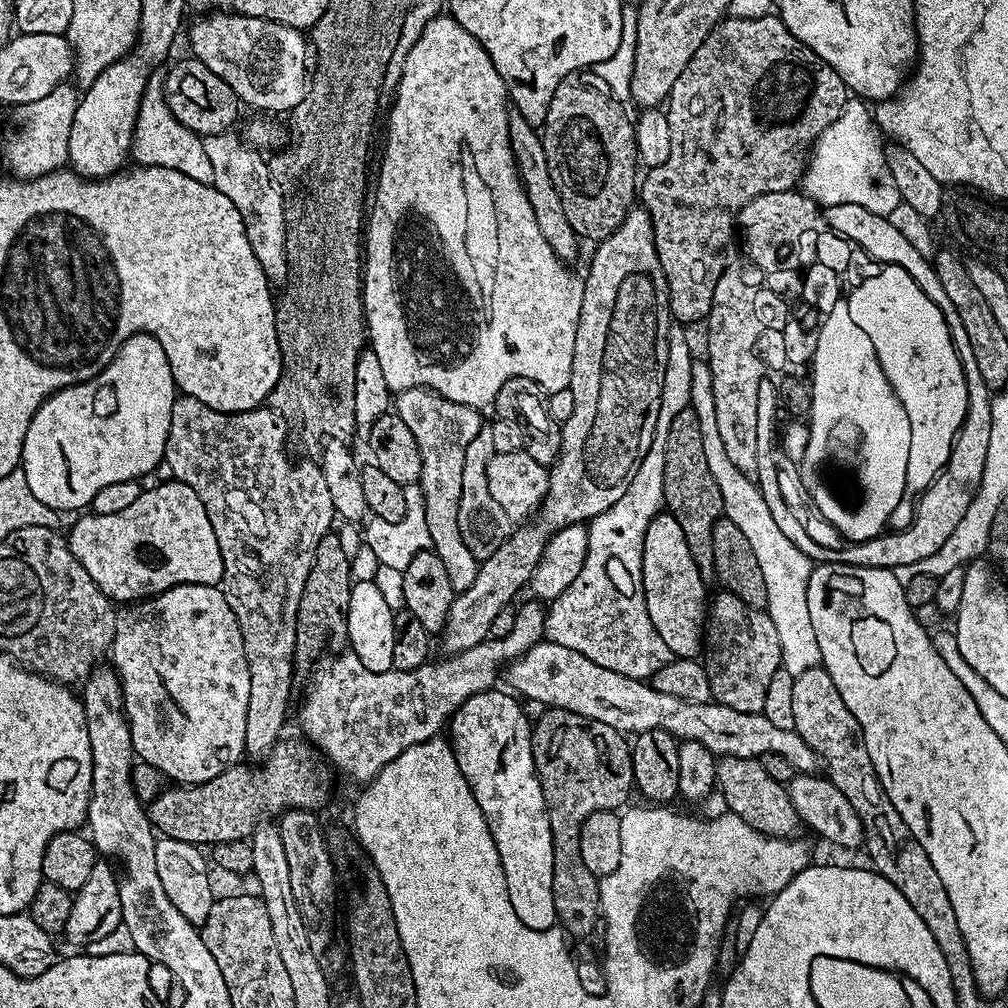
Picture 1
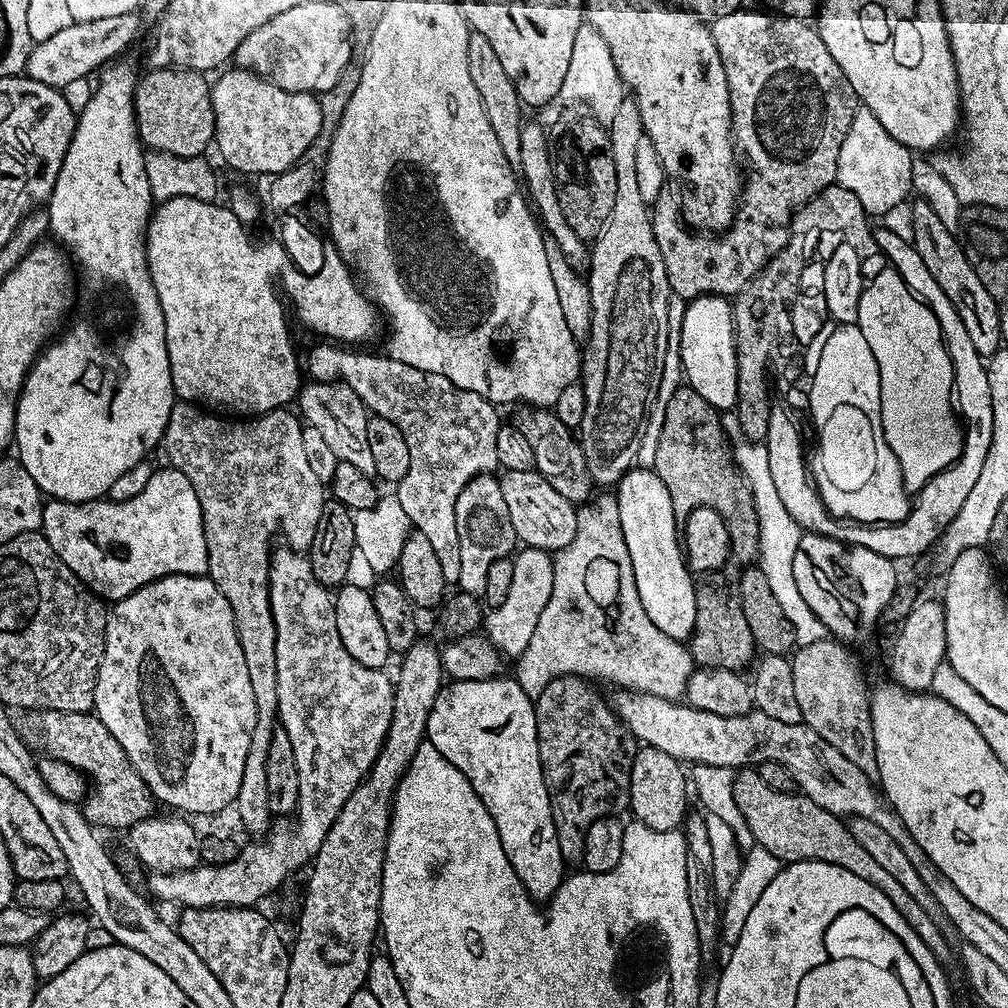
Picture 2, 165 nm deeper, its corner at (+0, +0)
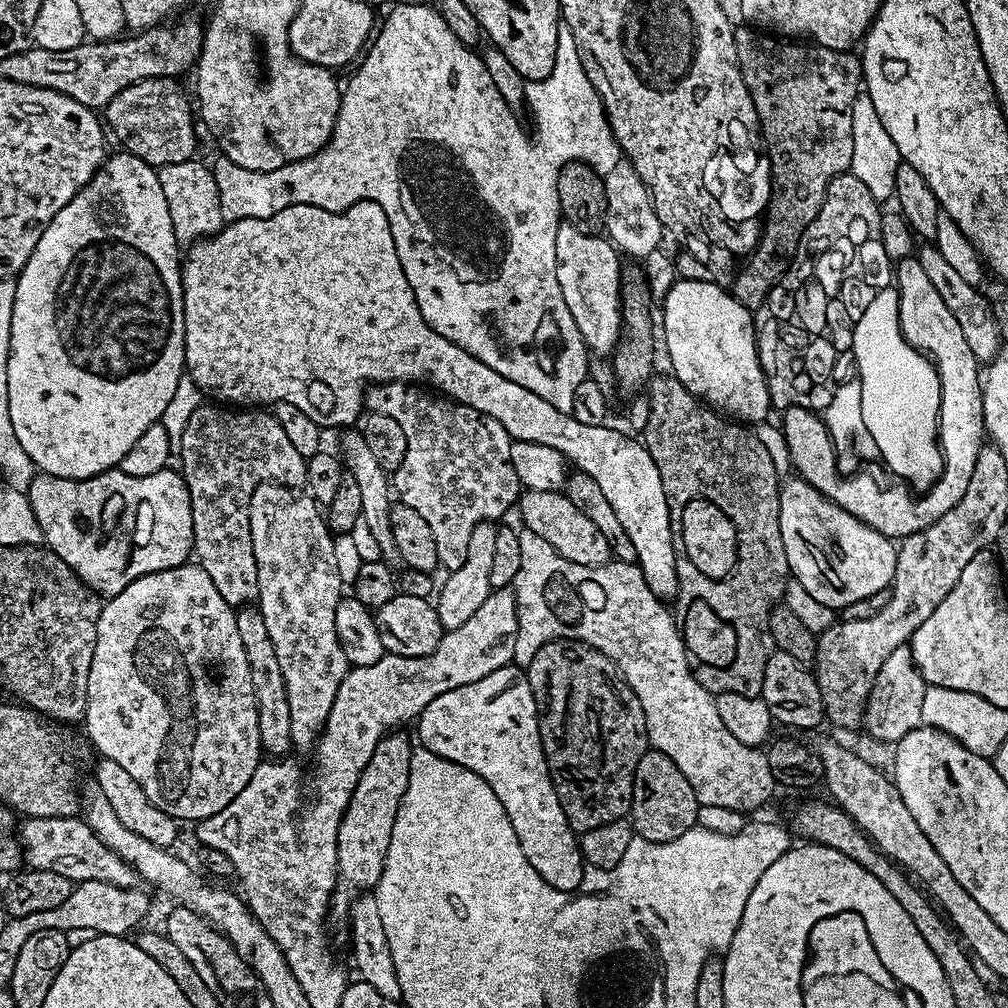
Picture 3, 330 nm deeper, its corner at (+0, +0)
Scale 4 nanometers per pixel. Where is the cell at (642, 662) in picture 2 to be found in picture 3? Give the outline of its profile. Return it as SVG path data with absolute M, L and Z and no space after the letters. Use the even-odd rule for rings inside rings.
M527 530L521 531L519 535L522 548L522 564L518 569L514 583L516 613L518 614L518 634L514 642L513 661L517 665L526 666L534 658L534 654L538 654L538 650L542 650L542 646L551 640L581 640L583 644L588 644L594 650L606 654L606 658L610 658L610 662L614 662L614 666L624 677L624 681L630 686L630 690L634 690L638 702L642 702L642 714L646 718L649 745L655 751L666 754L666 758L670 758L670 762L674 762L674 766L678 766L678 770L682 770L682 774L686 774L686 782L690 782L690 786L694 786L694 794L701 806L705 809L725 808L728 812L752 812L755 808L762 807L771 798L772 791L777 791L778 788L774 774L770 774L770 762L767 755L760 748L751 748L742 742L738 742L738 738L734 738L734 734L730 734L730 730L726 730L725 724L722 723L722 717L718 715L716 696L697 682L695 671L688 664L688 652L684 649L684 637L678 627L675 615L670 611L669 605L660 600L650 590L650 586L646 586L646 578L642 574L640 565L637 563L621 564L619 562L609 562L603 568L578 566L574 562L559 556L554 550L554 546L550 546L550 542L546 542L546 538L538 538L538 534Z

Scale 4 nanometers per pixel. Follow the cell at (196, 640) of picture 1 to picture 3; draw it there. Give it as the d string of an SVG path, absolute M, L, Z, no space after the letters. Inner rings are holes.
M196 562L146 574L130 582L130 586L117 596L103 601L94 658L90 662L88 701L82 728L88 731L93 746L103 759L118 762L118 766L146 790L146 798L177 822L199 822L230 806L260 765L258 706L254 698L254 682L250 682L250 662L222 660L226 654L218 650L234 648L238 640L242 637L238 634L233 605L218 594L214 582L210 582L210 574ZM152 624L160 634L156 652L160 652L164 660L152 660ZM200 630L208 632L202 634ZM174 650L182 660L172 660ZM208 662L216 662L220 668L202 666ZM214 674L220 674L218 682L210 680Z

